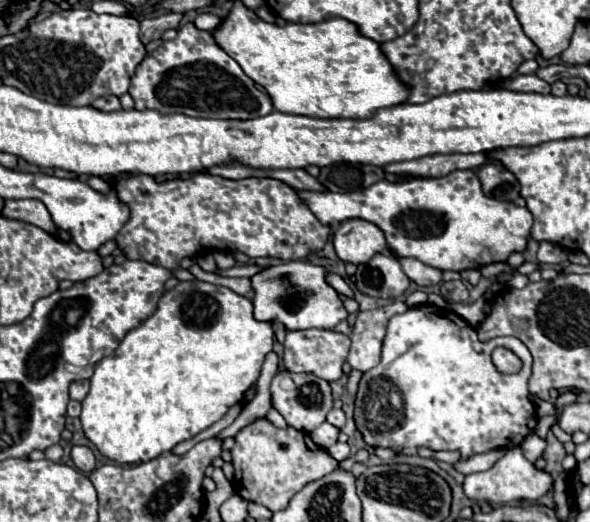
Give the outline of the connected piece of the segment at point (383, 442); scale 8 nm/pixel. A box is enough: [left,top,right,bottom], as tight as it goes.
[355,304,537,458]

